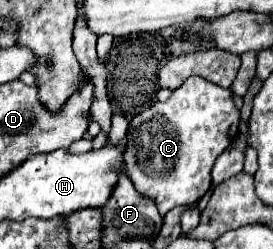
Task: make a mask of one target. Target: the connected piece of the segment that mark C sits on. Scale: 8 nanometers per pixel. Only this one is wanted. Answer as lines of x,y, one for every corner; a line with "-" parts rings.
202,77
188,79
168,101
154,103
130,121
126,137
128,177
144,197
152,197
160,215
176,205
198,201
212,185
212,165
230,147
230,133
238,133
240,111
232,103
232,91
212,85

